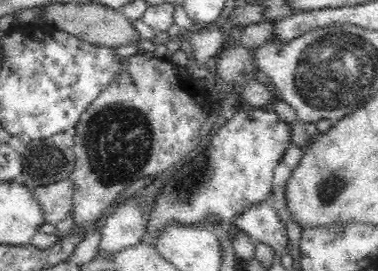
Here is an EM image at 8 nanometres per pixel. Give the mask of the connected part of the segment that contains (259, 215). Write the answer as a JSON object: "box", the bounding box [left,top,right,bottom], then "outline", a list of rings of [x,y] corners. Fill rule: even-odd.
{"box":[232,199,289,254],"outline":[[[269,199],[252,204],[248,210],[234,215],[236,218],[232,224],[238,225],[254,241],[263,242],[280,254],[288,253],[289,240],[286,229]]]}

